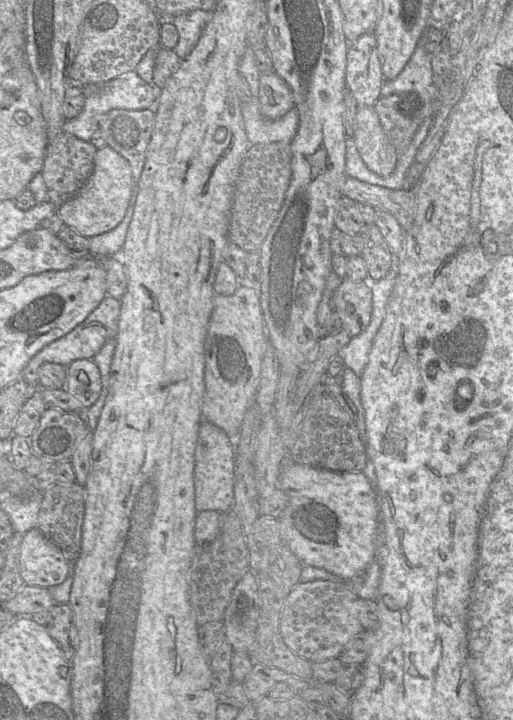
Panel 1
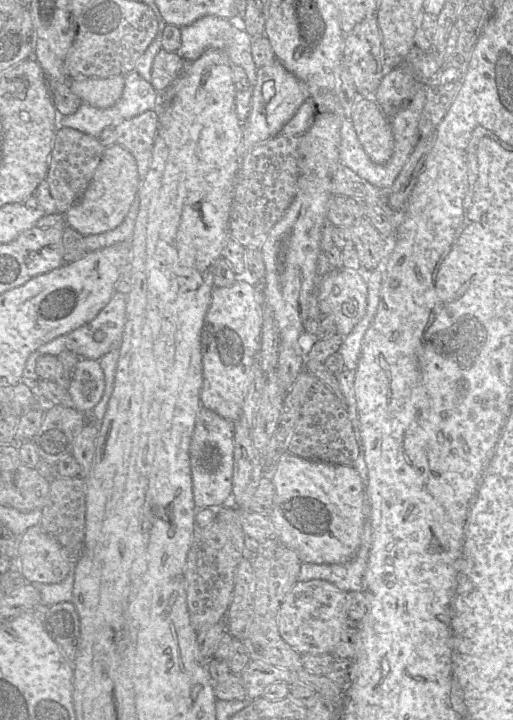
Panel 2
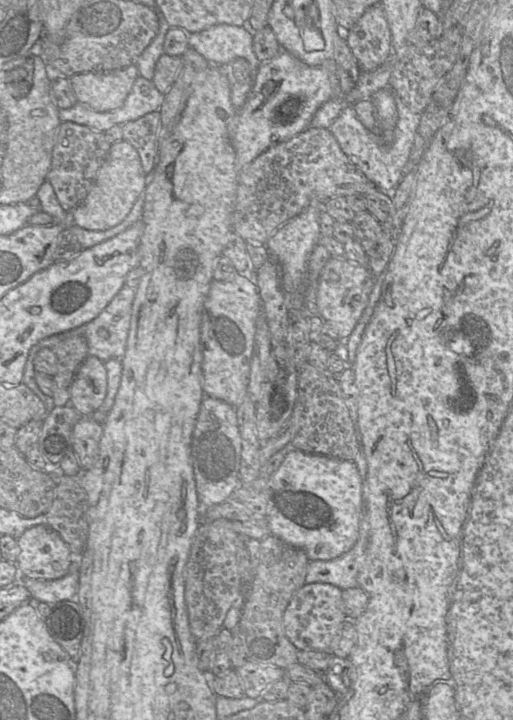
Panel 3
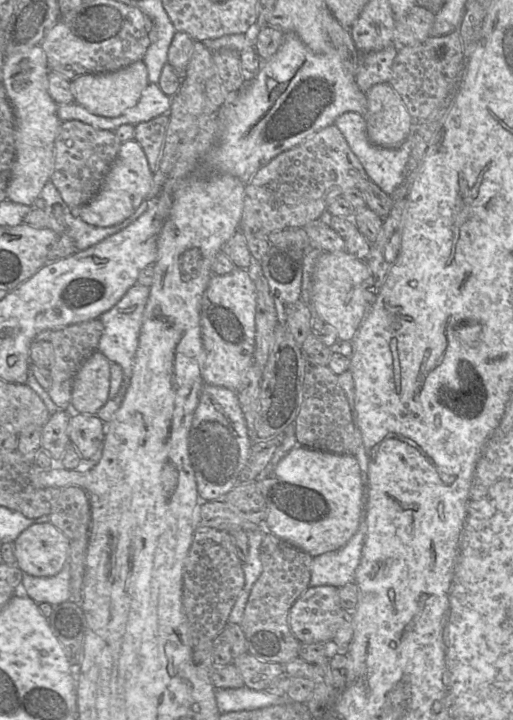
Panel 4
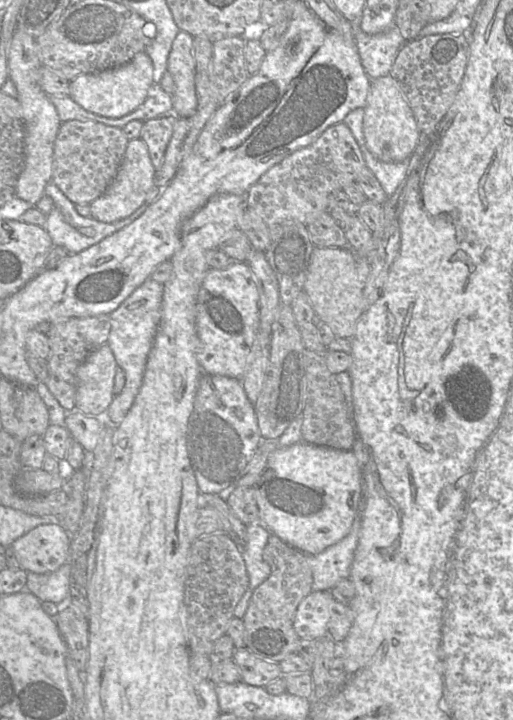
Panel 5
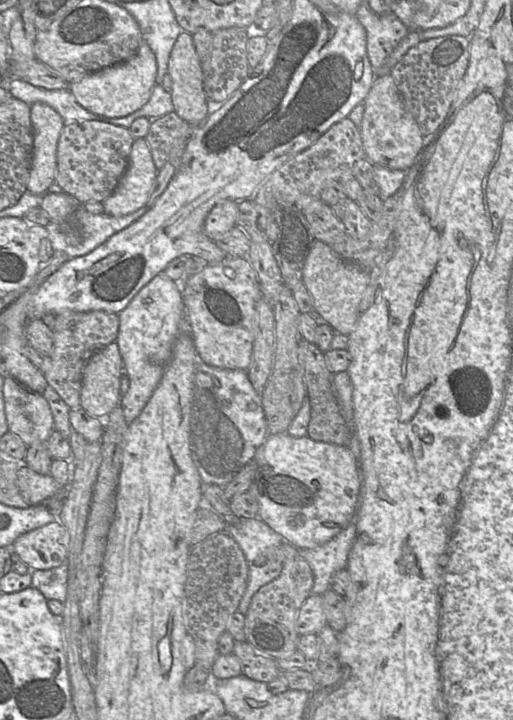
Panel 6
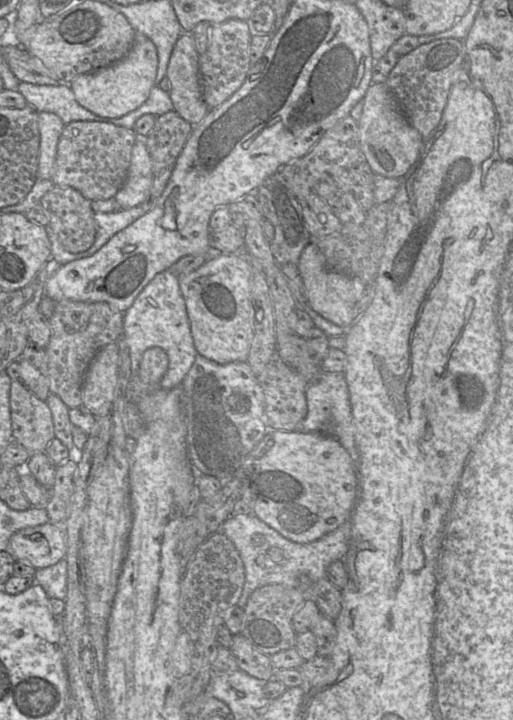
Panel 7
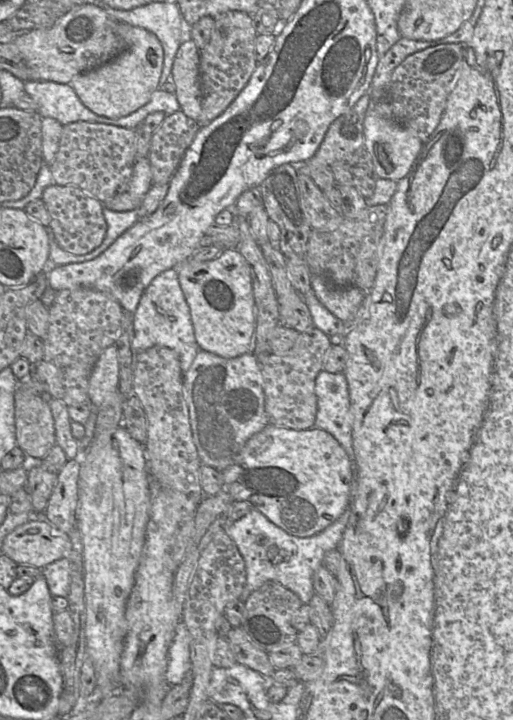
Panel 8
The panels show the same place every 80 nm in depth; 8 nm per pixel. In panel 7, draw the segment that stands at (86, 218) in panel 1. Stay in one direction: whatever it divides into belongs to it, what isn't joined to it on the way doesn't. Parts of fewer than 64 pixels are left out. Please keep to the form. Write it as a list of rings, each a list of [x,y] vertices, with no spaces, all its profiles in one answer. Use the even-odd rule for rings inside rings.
[[[139,138],[132,148],[127,177],[114,199],[121,209],[139,206],[145,200],[153,180],[151,157],[145,140]]]

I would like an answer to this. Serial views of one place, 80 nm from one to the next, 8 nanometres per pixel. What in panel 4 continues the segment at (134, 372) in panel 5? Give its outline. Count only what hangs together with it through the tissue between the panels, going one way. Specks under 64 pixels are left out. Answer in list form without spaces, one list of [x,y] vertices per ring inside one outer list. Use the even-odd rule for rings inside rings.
[[[135,284],[127,290],[123,297],[111,309],[104,312],[99,317],[103,324],[104,330],[99,340],[97,350],[102,352],[110,360],[110,362],[119,364],[123,370],[123,381],[118,394],[113,399],[108,399],[106,404],[102,406],[97,412],[97,417],[100,418],[105,425],[113,420],[115,413],[122,404],[130,383],[134,357],[138,347],[138,339],[143,319],[143,313],[149,297],[149,293],[149,286]]]

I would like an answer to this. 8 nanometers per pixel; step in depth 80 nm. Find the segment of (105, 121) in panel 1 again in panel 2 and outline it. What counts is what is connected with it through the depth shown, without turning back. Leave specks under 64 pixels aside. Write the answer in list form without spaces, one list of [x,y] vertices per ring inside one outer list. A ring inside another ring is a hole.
[[[157,107],[126,119],[115,126],[116,143],[126,148],[134,156],[141,183],[149,170],[158,128]]]

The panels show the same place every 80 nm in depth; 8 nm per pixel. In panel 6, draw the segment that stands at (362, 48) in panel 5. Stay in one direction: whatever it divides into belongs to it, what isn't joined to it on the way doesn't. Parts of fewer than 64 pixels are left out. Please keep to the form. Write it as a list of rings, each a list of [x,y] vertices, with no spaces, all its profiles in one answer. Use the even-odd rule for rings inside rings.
[[[363,3],[355,15],[365,28],[367,56],[375,70],[384,63],[410,29],[393,12],[376,14],[367,3]]]

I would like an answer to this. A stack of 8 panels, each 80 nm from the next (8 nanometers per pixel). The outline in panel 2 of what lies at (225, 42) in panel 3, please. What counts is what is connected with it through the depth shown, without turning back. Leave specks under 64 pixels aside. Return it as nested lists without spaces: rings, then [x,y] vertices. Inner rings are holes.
[[[213,15],[201,17],[193,24],[180,28],[181,46],[176,52],[184,61],[194,61],[209,49],[222,50],[227,54],[233,65],[243,68],[251,87],[255,85],[257,80],[257,66],[252,58],[252,38],[245,29],[237,28],[228,19]]]

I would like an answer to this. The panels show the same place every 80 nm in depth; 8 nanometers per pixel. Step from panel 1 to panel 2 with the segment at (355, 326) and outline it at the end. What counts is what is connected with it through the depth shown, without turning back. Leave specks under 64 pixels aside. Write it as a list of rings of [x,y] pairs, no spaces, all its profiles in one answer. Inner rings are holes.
[[[333,269],[318,279],[317,301],[322,315],[332,315],[337,332],[347,336],[367,310],[368,285],[364,272]]]

